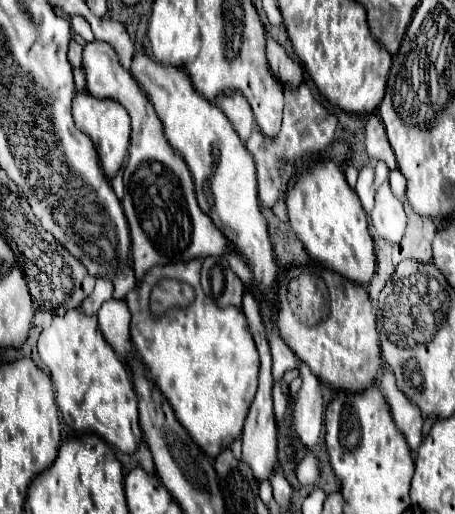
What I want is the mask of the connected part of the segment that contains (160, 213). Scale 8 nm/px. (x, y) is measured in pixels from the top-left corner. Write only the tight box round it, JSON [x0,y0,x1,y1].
[83,43,235,283]

